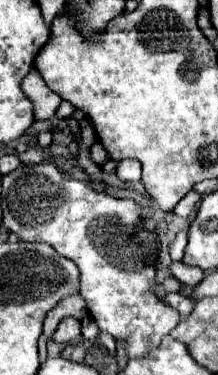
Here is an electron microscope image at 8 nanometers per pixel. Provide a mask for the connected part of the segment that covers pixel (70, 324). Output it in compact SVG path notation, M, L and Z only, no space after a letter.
M66 317L64 321L58 323L56 331L52 333L52 339L56 343L64 343L66 345L66 343L74 341L78 335L80 335L80 321L74 319L74 317Z

